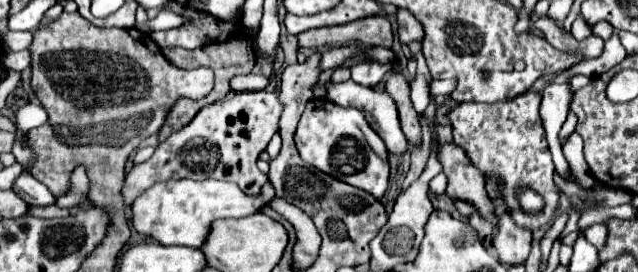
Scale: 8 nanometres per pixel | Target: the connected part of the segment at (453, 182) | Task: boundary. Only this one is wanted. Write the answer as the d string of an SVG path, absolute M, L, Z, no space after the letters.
M439 143L437 159L447 175L447 195L451 199L463 199L473 203L485 219L495 223L489 197L485 195L485 175L471 163L465 149L457 143Z

